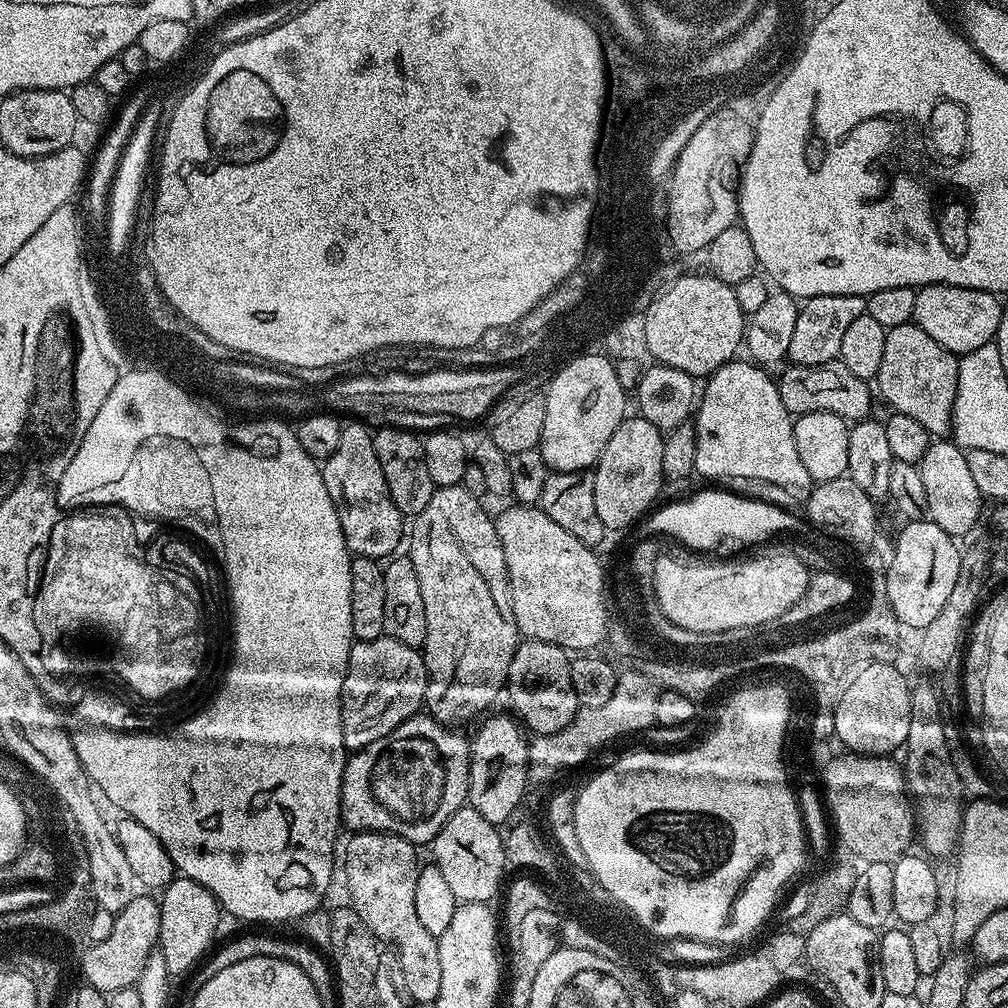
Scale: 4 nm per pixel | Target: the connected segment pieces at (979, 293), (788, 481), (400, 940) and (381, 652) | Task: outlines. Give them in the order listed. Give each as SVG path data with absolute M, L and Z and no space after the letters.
M927 284L917 291L914 298L912 323L926 330L926 334L930 334L938 346L962 357L970 354L970 350L978 350L978 346L986 346L995 341L1005 307L1000 300L997 293L986 290L970 290L949 284Z
M733 358L723 364L718 371L707 377L705 386L698 396L694 409L694 423L697 432L697 473L708 480L729 480L736 490L745 484L749 493L771 504L794 506L807 505L814 487L810 474L806 474L806 466L802 466L802 458L798 458L798 446L794 446L793 415L782 406L780 390L775 379L767 376L765 369L747 359Z
M357 832L349 835L348 845L342 848L342 872L348 883L350 906L366 922L366 926L375 934L377 941L395 949L403 969L403 981L406 982L410 1001L420 1004L435 1005L438 989L442 987L442 965L438 959L439 939L430 930L418 922L418 914L414 911L414 886L418 886L418 874L422 861L416 857L417 845L406 838L395 836L389 832Z
M389 636L373 640L356 640L350 650L346 678L342 682L342 738L349 750L365 748L378 738L386 738L402 722L417 715L425 707L424 695L428 685L428 671L421 649L411 648Z

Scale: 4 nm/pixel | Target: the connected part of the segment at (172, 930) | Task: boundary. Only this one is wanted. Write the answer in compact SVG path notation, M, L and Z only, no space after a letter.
M177 875L159 893L160 936L158 951L166 958L166 970L169 977L183 977L191 973L209 955L216 936L216 927L220 924L222 909L220 903L198 882Z

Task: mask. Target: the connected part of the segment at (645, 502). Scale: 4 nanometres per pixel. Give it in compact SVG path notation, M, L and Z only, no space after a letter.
M632 415L614 430L594 469L594 506L608 530L635 525L656 504L660 487L666 484L662 470L665 433L654 422L646 422L644 416Z

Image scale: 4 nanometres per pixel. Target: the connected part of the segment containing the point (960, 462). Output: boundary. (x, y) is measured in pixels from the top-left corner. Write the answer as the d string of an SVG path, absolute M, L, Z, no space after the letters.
M936 438L929 443L926 454L922 454L918 465L922 474L922 483L926 489L927 519L934 521L946 534L963 538L980 520L982 497L974 478L970 475L970 466L964 457L965 449L948 438Z

